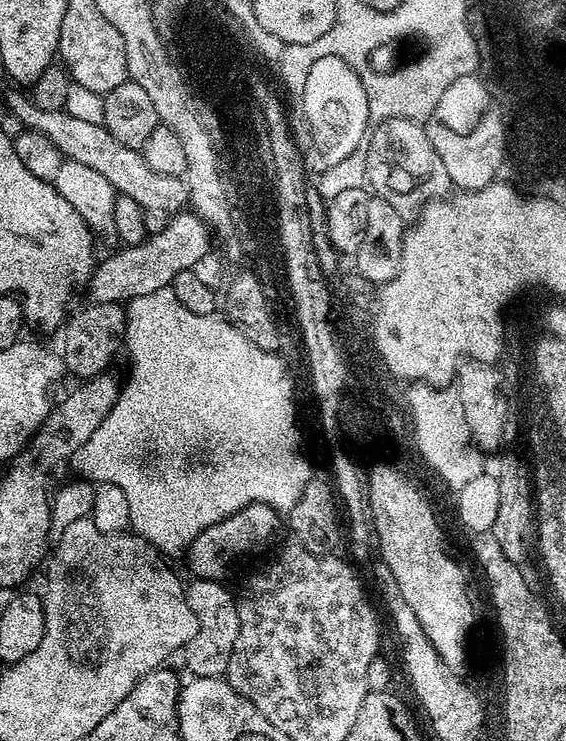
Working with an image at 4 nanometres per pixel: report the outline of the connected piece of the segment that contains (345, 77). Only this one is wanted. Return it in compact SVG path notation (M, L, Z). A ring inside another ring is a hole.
M340 57L320 58L311 67L310 74L304 75L304 88L299 99L308 101L308 116L312 116L312 124L316 124L316 144L324 144L328 148L328 167L335 169L347 156L356 152L356 147L365 143L370 132L366 93L363 90L359 74Z

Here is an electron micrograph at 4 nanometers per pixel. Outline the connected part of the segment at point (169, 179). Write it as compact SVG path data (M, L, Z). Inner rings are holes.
M64 110L61 116L40 116L40 132L50 138L54 146L58 146L61 157L96 170L110 182L110 186L119 195L134 198L134 202L138 202L138 206L144 209L145 213L175 214L181 211L182 205L189 197L189 189L181 177L158 174L158 170L154 170L145 160L143 151L122 146L118 138L105 130L103 123L84 122Z

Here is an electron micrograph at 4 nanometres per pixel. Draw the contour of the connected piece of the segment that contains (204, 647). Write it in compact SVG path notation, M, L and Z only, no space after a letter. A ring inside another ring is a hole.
M196 578L185 587L186 602L194 610L196 633L190 637L182 649L182 657L188 663L188 672L195 676L223 677L228 671L228 656L232 653L234 638L238 638L238 610L236 596L220 584L216 578Z

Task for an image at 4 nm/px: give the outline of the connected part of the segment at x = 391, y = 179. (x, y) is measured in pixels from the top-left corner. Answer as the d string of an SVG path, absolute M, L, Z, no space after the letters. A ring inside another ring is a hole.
M405 117L377 123L371 129L367 148L368 153L364 156L364 172L369 180L367 183L373 189L376 187L375 191L379 195L395 198L394 203L401 210L419 209L426 198L443 197L453 187L450 174L446 166L442 166L442 158L438 158L438 150L434 150L434 142L430 142L423 123ZM415 188L416 192L412 192Z

